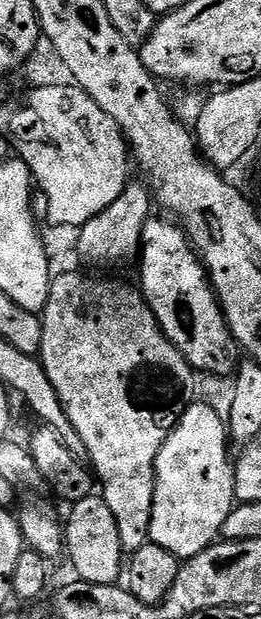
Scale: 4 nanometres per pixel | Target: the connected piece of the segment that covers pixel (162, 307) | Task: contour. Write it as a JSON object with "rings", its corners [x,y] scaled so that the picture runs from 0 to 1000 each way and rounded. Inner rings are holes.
{"rings":[[[602,349],[571,352],[552,365],[552,378],[540,383],[529,422],[536,420],[536,457],[552,486],[590,504],[605,523],[628,532],[628,541],[659,551],[697,569],[697,575],[724,585],[739,598],[770,606],[816,604],[828,611],[858,611],[900,606],[912,590],[912,561],[874,535],[874,525],[858,515],[858,506],[843,502],[843,486],[828,483],[828,472],[755,409],[720,388],[720,380],[670,357],[625,359]]]}

